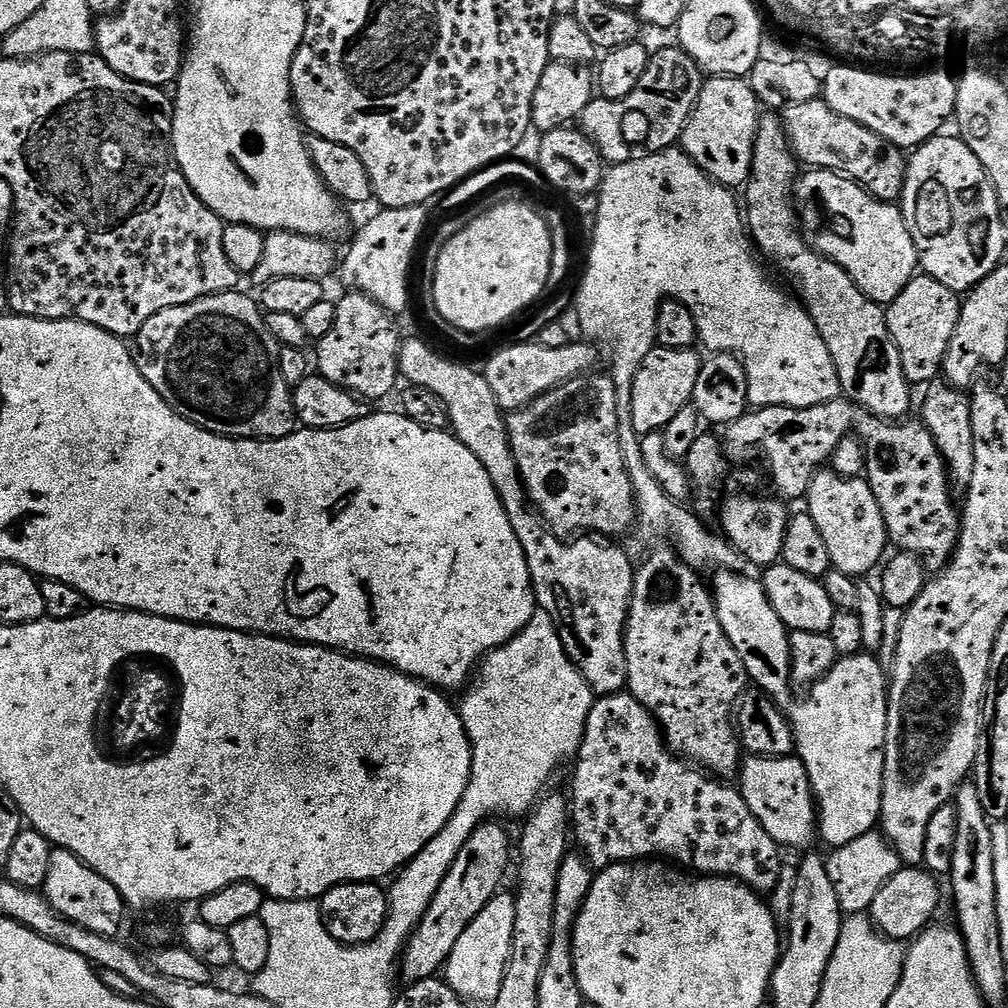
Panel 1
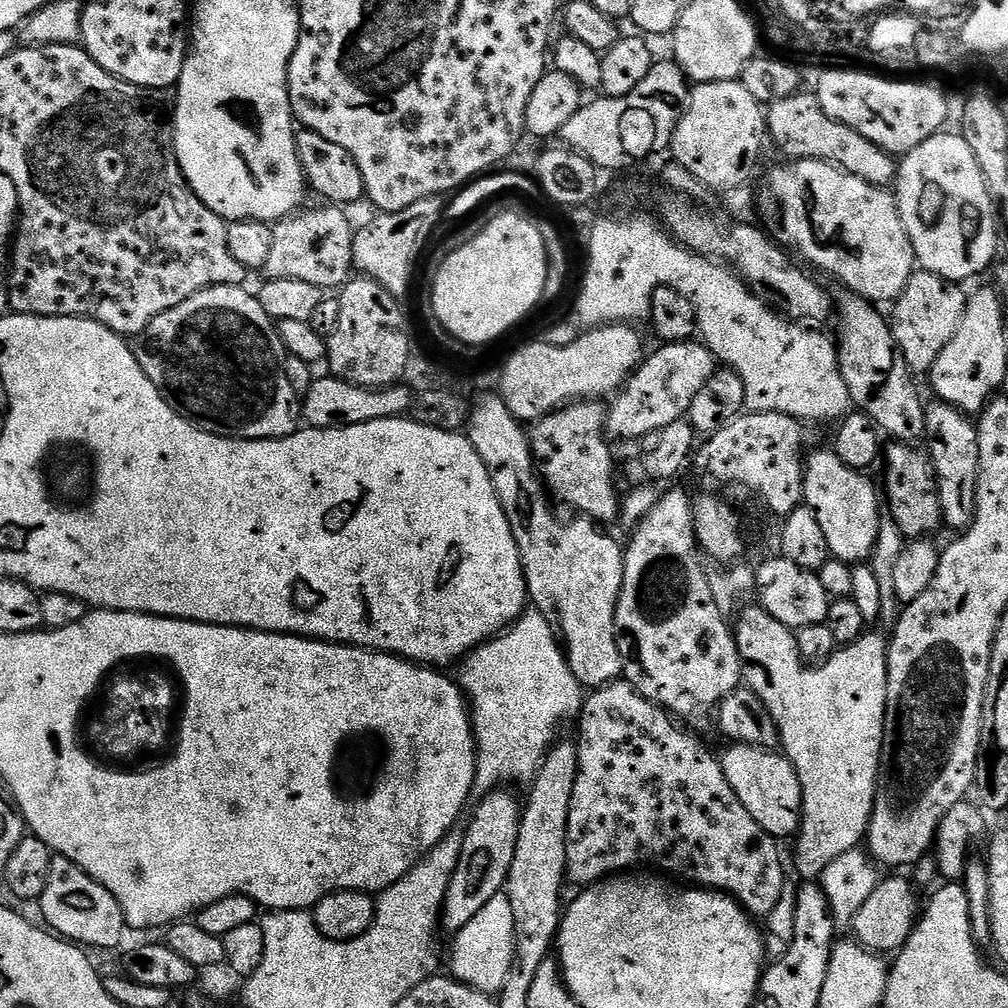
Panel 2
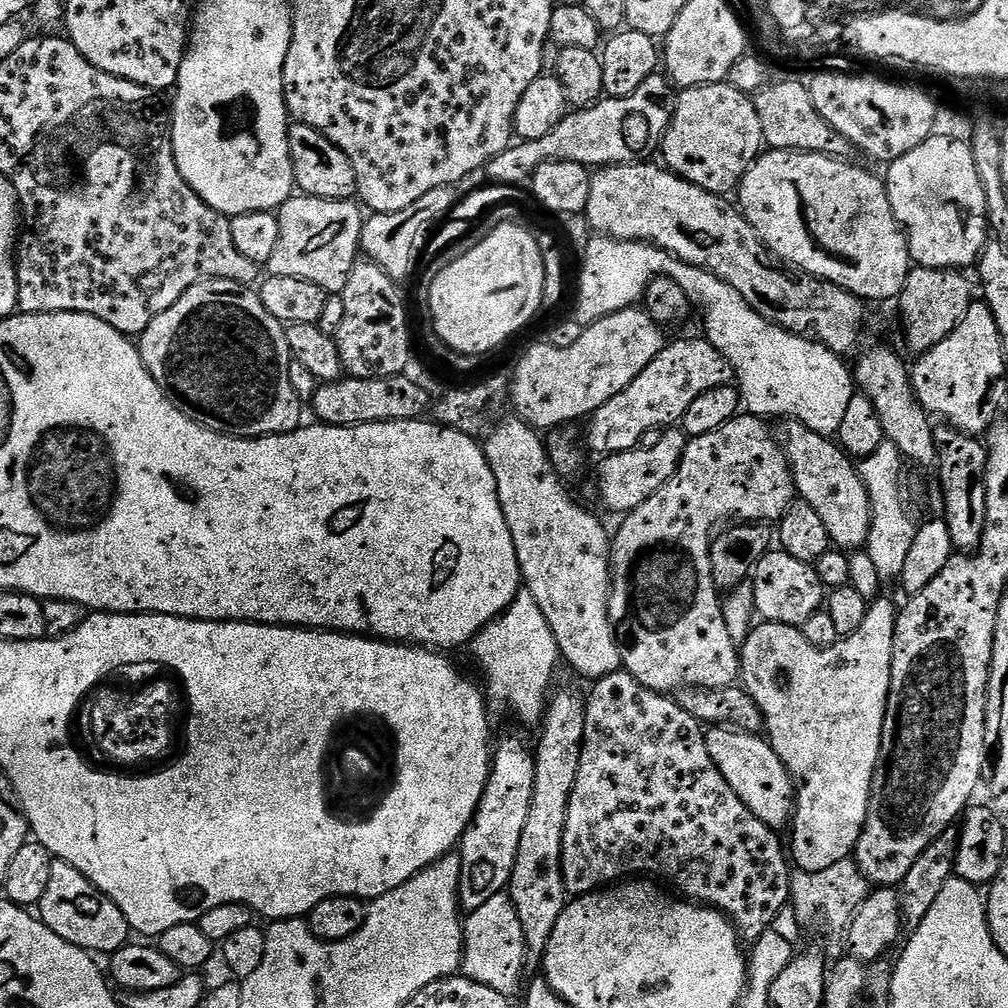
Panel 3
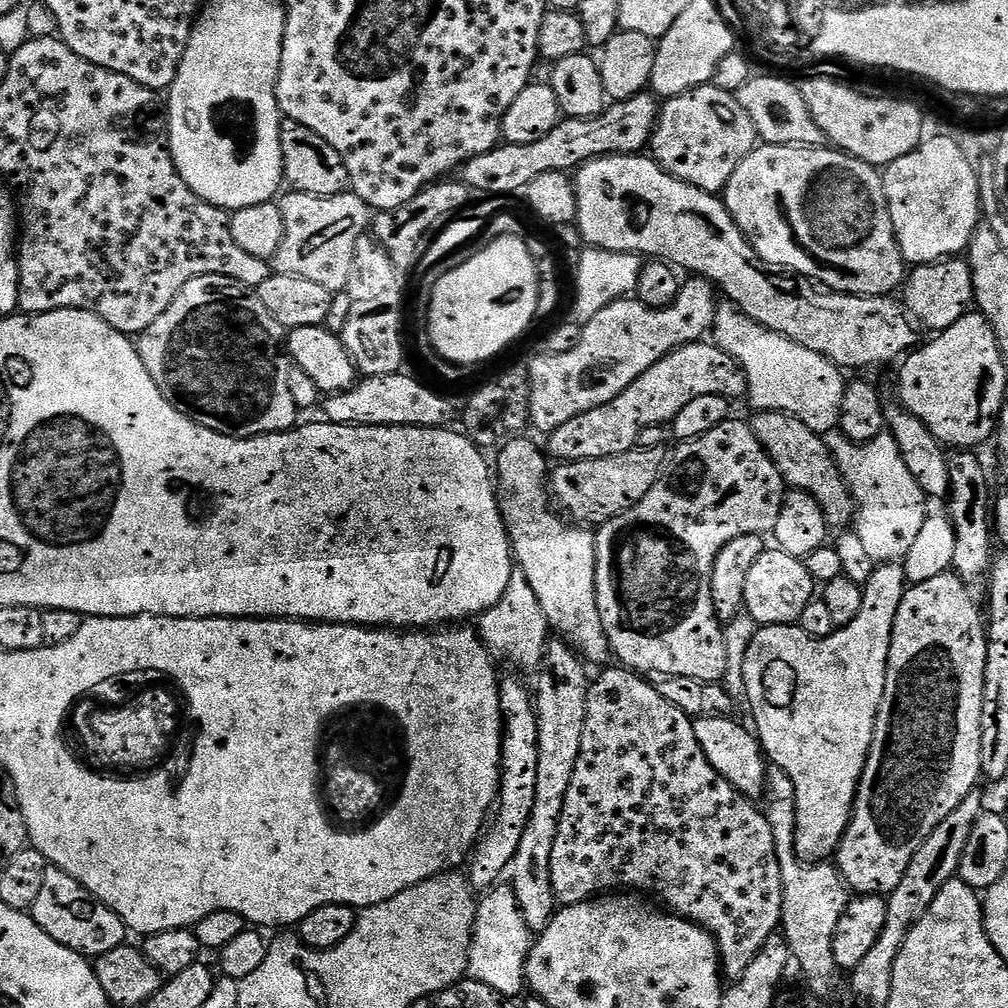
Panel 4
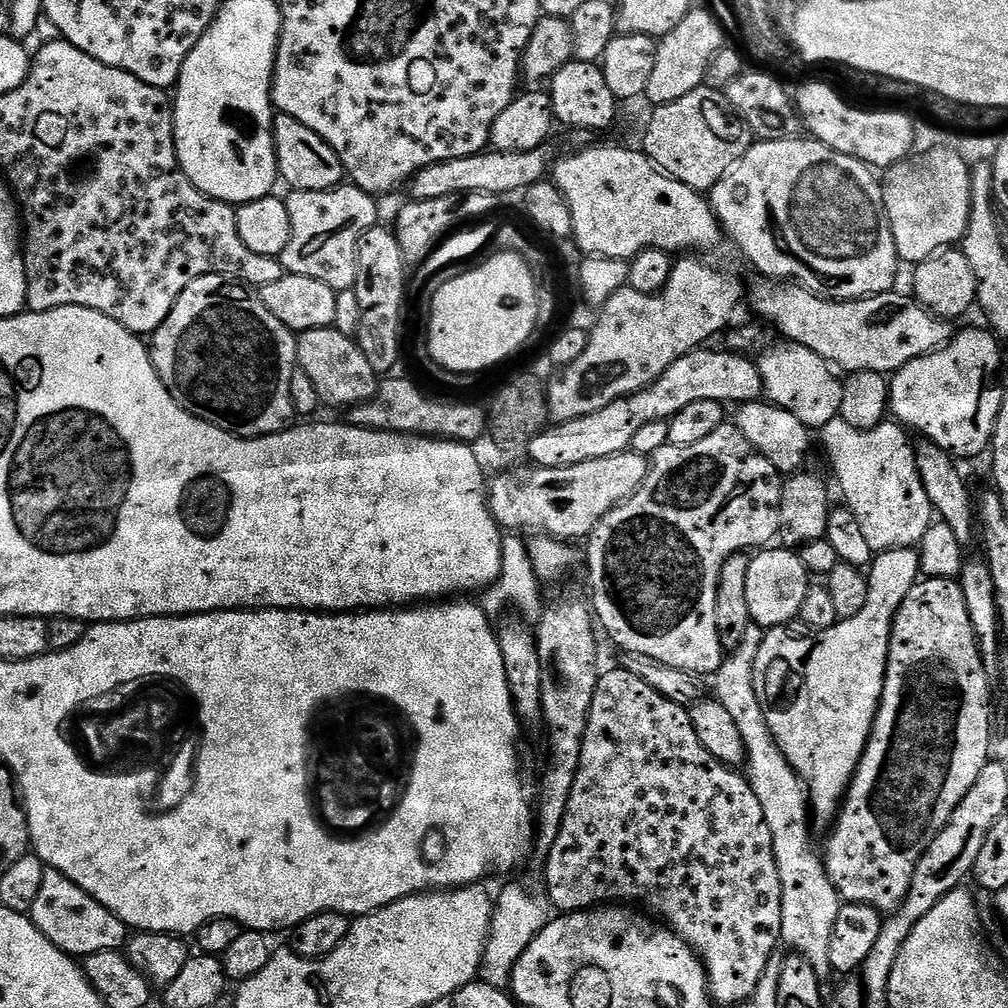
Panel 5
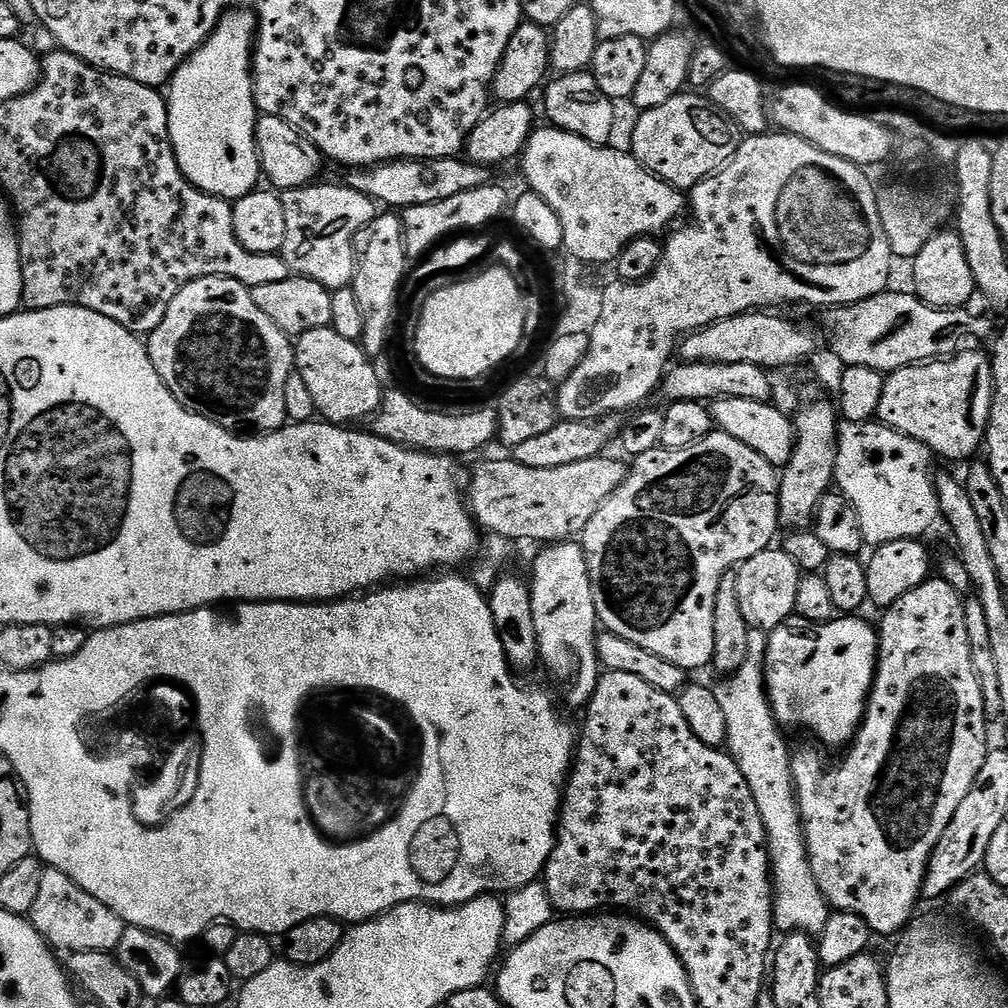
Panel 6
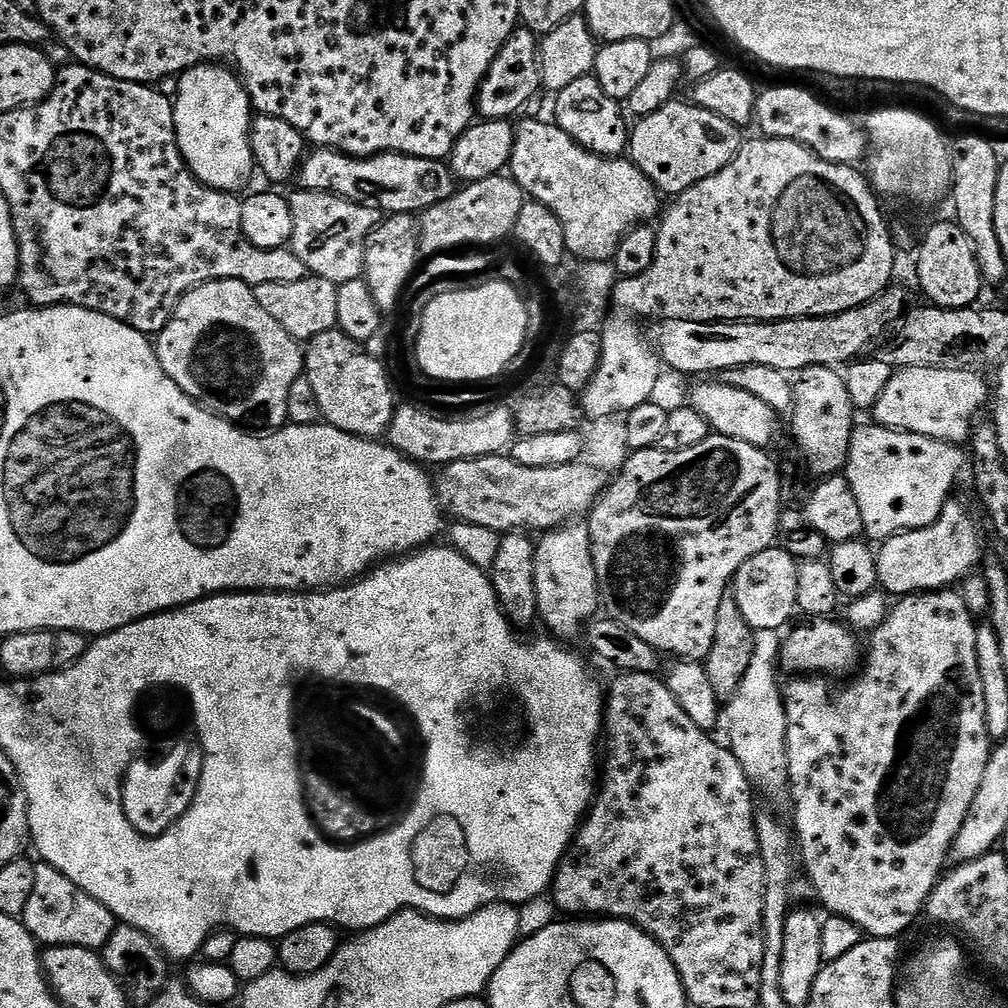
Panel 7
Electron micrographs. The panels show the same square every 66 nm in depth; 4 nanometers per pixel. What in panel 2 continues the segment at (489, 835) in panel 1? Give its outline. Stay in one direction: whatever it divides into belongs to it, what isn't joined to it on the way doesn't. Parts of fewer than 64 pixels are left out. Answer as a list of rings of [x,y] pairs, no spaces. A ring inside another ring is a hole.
[[[497,790],[483,797],[476,808],[476,817],[466,827],[458,870],[454,870],[454,878],[450,878],[450,890],[446,890],[444,899],[442,928],[445,933],[462,931],[490,898],[505,891],[510,866],[514,862],[514,850],[518,846],[522,811],[521,801],[516,801],[508,792],[511,791]]]

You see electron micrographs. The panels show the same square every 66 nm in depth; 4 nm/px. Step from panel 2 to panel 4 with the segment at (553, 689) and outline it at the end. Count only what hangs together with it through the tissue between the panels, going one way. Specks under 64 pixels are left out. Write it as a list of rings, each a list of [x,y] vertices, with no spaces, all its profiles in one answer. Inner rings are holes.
[[[513,571],[510,586],[506,586],[506,594],[498,598],[493,608],[478,617],[478,635],[485,648],[497,657],[505,656],[510,663],[517,664],[520,668],[539,669],[544,650],[550,643],[550,629],[546,614],[542,614],[542,605],[538,603],[534,590],[530,590],[530,582],[526,582],[524,572]]]

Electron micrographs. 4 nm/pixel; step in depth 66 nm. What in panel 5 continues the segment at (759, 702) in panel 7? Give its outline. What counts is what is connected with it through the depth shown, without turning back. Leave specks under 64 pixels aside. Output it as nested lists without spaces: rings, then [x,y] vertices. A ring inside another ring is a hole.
[[[759,624],[746,626],[746,635],[738,642],[735,651],[727,653],[724,665],[711,677],[710,683],[714,698],[734,718],[734,726],[738,726],[738,734],[742,734],[742,742],[746,753],[746,775],[748,784],[758,794],[758,802],[762,802],[762,814],[766,814],[766,826],[770,826],[770,838],[774,842],[774,858],[778,862],[778,878],[782,878],[782,934],[781,941],[789,944],[791,951],[797,956],[806,958],[814,968],[815,976],[821,982],[833,975],[830,966],[830,938],[834,934],[834,922],[838,922],[838,910],[841,906],[838,890],[830,882],[824,869],[824,861],[819,851],[811,852],[804,848],[804,827],[810,824],[810,801],[808,789],[800,775],[786,762],[780,747],[770,734],[770,726],[766,726],[766,714],[762,714],[762,706],[758,702],[758,694],[754,690],[754,658],[758,658],[758,646],[762,646],[765,629]]]

